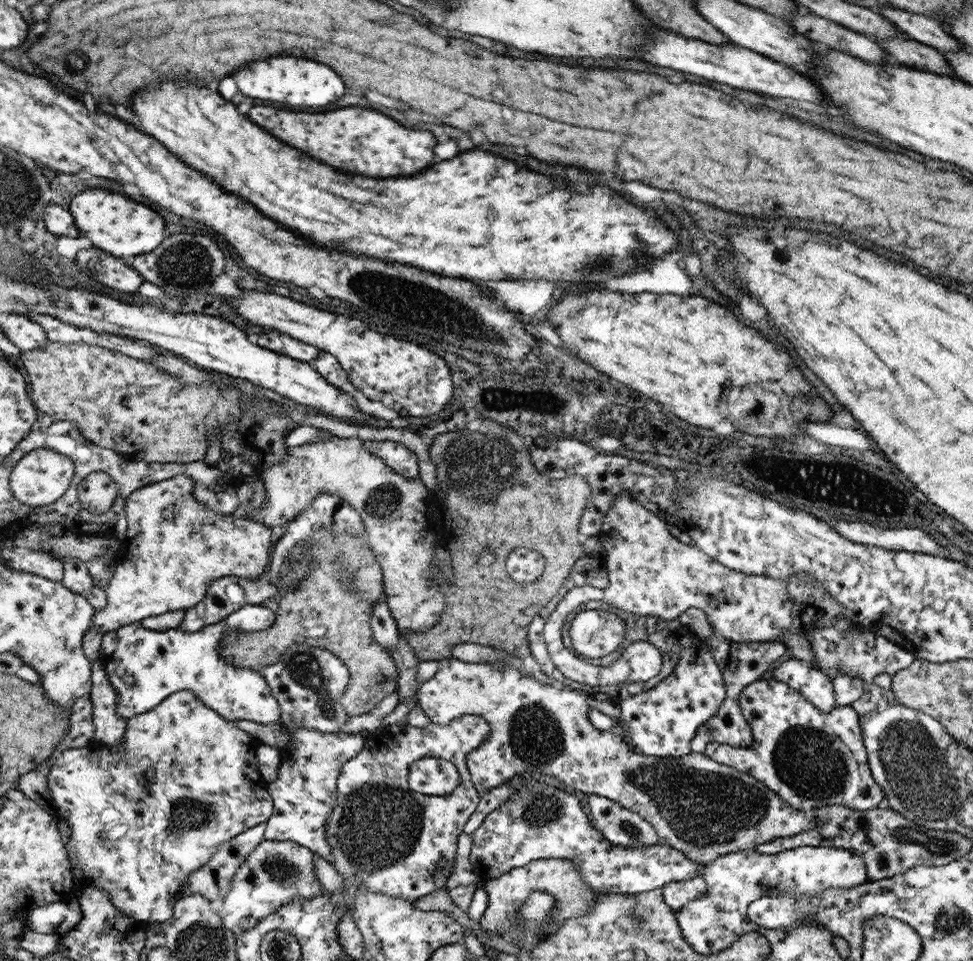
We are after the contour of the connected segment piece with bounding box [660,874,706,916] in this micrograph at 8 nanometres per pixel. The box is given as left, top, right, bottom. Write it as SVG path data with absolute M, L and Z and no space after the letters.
M697 874L693 879L671 881L664 887L661 887L664 903L675 913L679 912L683 906L695 901L702 892L705 892L706 884L700 874Z

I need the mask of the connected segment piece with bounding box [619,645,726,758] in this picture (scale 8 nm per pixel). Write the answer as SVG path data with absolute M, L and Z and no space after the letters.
M689 645L684 646L676 665L665 678L648 690L619 702L620 718L628 730L633 752L661 758L688 755L695 731L715 715L725 695L723 673L713 656L697 654Z

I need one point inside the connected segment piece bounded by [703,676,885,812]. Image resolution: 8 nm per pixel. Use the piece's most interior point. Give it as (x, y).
(810, 759)

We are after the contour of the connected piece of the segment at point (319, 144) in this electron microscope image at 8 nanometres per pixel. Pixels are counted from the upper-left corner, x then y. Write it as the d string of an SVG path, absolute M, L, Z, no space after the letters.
M253 106L248 110L246 116L255 124L260 125L265 132L271 133L277 140L284 141L293 148L300 150L307 156L333 168L340 169L345 173L363 175L364 177L377 177L380 179L389 178L389 176L409 176L411 172L419 172L419 168L427 168L433 160L433 134L431 132L421 132L421 130L407 130L399 126L395 120L371 112L365 108L339 108L331 112L321 114L297 114L297 112L285 112L285 110L275 110L275 108L261 108Z

